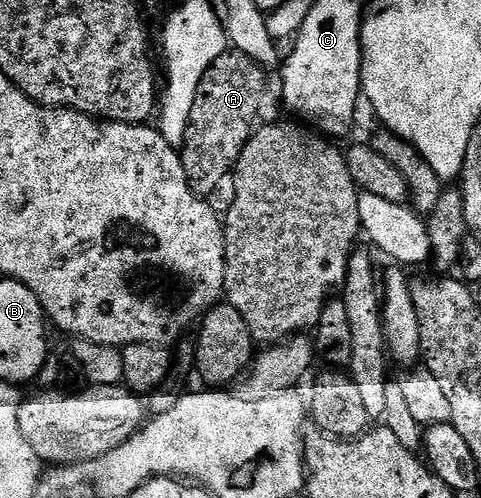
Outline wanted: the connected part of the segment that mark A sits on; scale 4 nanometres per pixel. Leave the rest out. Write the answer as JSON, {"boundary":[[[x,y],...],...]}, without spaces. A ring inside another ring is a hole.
{"boundary":[[[228,50],[205,72],[197,88],[184,144],[179,149],[190,188],[199,197],[210,197],[234,171],[235,163],[255,131],[255,120],[267,86],[266,76],[263,67],[236,50]]]}

